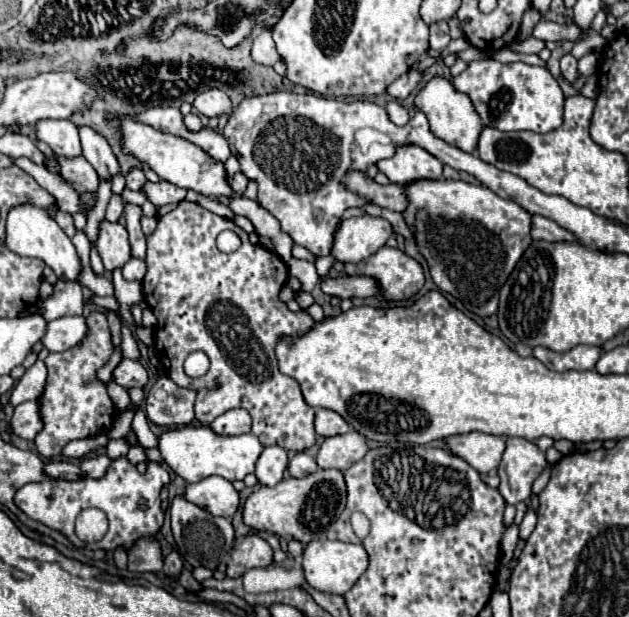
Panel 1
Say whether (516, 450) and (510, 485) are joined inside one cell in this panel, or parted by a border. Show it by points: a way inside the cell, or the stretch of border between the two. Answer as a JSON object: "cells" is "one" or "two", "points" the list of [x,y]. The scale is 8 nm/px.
{"cells":"one","points":[[519,468]]}

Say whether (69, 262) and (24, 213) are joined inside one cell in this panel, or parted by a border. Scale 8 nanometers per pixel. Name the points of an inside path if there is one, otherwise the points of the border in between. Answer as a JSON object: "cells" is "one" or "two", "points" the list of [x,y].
{"cells":"one","points":[[57,259],[51,250]]}

